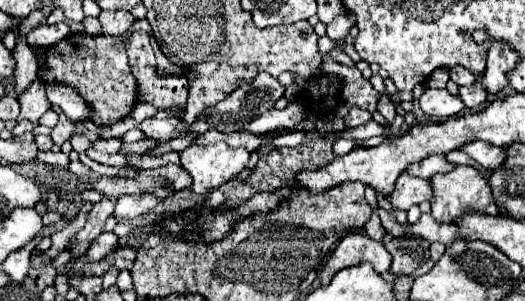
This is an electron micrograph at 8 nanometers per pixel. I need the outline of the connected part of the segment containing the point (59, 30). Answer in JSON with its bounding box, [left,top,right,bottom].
[26,23,70,47]

